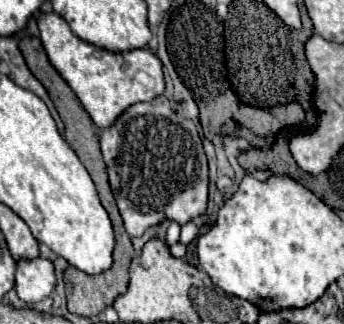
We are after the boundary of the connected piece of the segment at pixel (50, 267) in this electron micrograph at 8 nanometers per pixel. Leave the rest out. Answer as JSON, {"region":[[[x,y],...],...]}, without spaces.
{"region":[[[22,260],[16,268],[16,292],[18,296],[28,302],[36,304],[42,298],[50,296],[56,286],[54,264],[50,260]]]}

